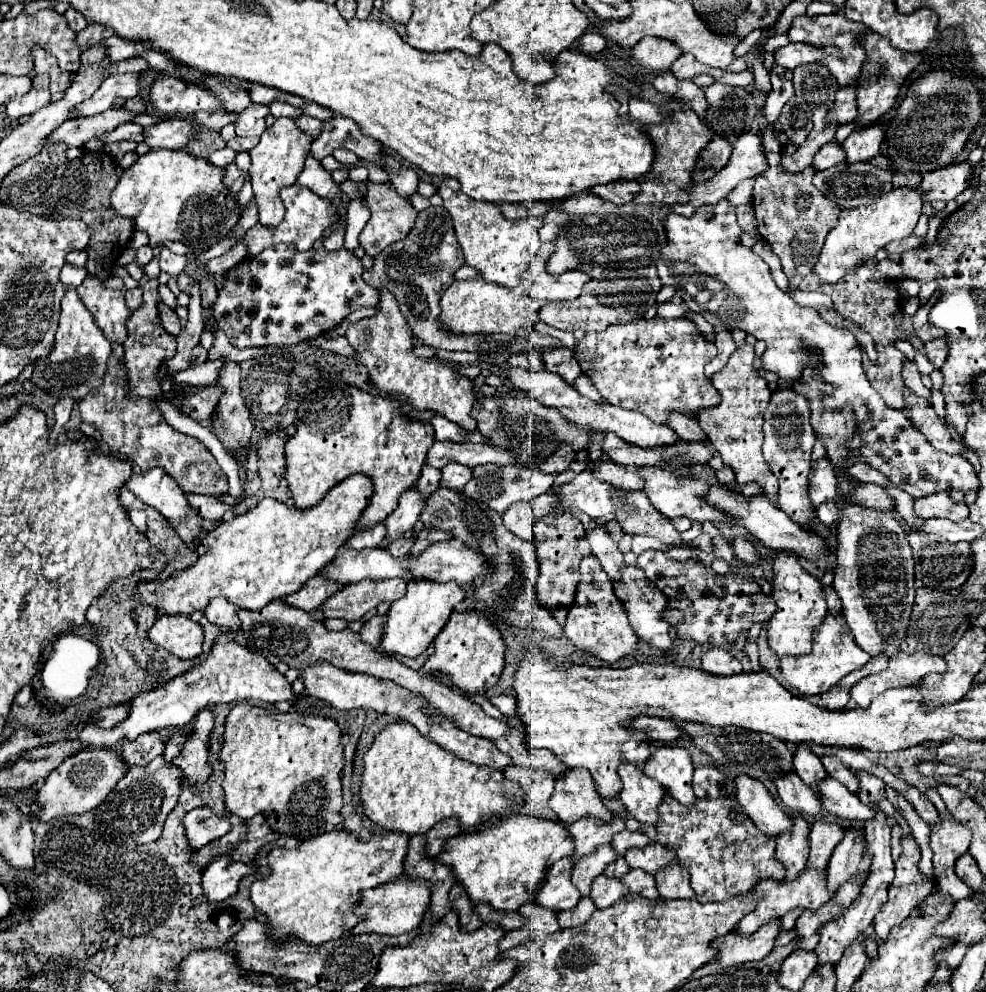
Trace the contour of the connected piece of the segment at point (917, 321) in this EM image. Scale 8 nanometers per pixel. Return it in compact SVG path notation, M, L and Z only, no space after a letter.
M936 291L936 293L930 297L930 301L928 301L924 307L920 307L920 309L916 311L916 315L912 317L912 319L914 319L914 333L916 333L916 337L918 337L922 343L928 343L928 341L938 339L938 337L944 335L944 331L936 329L936 327L932 327L932 325L928 323L928 313L930 313L930 309L932 309L932 303L936 303L936 295L940 295L940 293Z

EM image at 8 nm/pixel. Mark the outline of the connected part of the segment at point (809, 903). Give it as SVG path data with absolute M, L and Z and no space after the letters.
M802 871L800 877L792 883L774 883L774 881L764 881L758 883L756 887L760 901L756 911L752 911L750 915L746 915L740 925L736 925L734 931L738 931L740 935L752 935L754 931L758 931L764 923L772 921L772 919L780 919L782 915L786 915L792 909L808 909L808 911L816 911L820 909L826 901L830 901L834 895L828 895L828 891L824 891L824 879L820 879L820 875L816 875L816 871Z

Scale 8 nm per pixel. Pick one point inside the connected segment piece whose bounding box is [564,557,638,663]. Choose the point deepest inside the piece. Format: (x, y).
(596, 622)

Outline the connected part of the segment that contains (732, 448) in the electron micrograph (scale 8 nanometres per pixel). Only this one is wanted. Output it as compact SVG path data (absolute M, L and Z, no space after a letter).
M744 345L742 349L736 349L724 369L720 369L716 375L712 375L712 385L720 391L720 405L700 409L696 413L696 421L700 423L702 431L712 439L716 451L722 455L724 465L730 465L736 473L736 483L758 483L764 491L764 495L776 503L778 501L778 487L776 477L768 469L764 455L762 455L762 443L764 443L764 413L770 405L770 389L766 379L760 377L760 373L754 369L754 347Z

